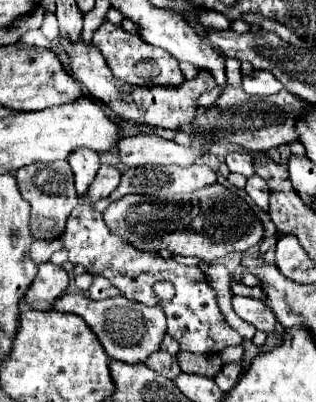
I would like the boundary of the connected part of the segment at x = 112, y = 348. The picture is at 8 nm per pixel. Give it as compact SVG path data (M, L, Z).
M65 294L63 298L59 298L59 302L55 302L55 310L81 316L99 338L105 352L111 358L119 358L123 362L145 362L151 352L159 350L165 336L165 314L159 306L149 308L123 296L97 302L83 294Z

